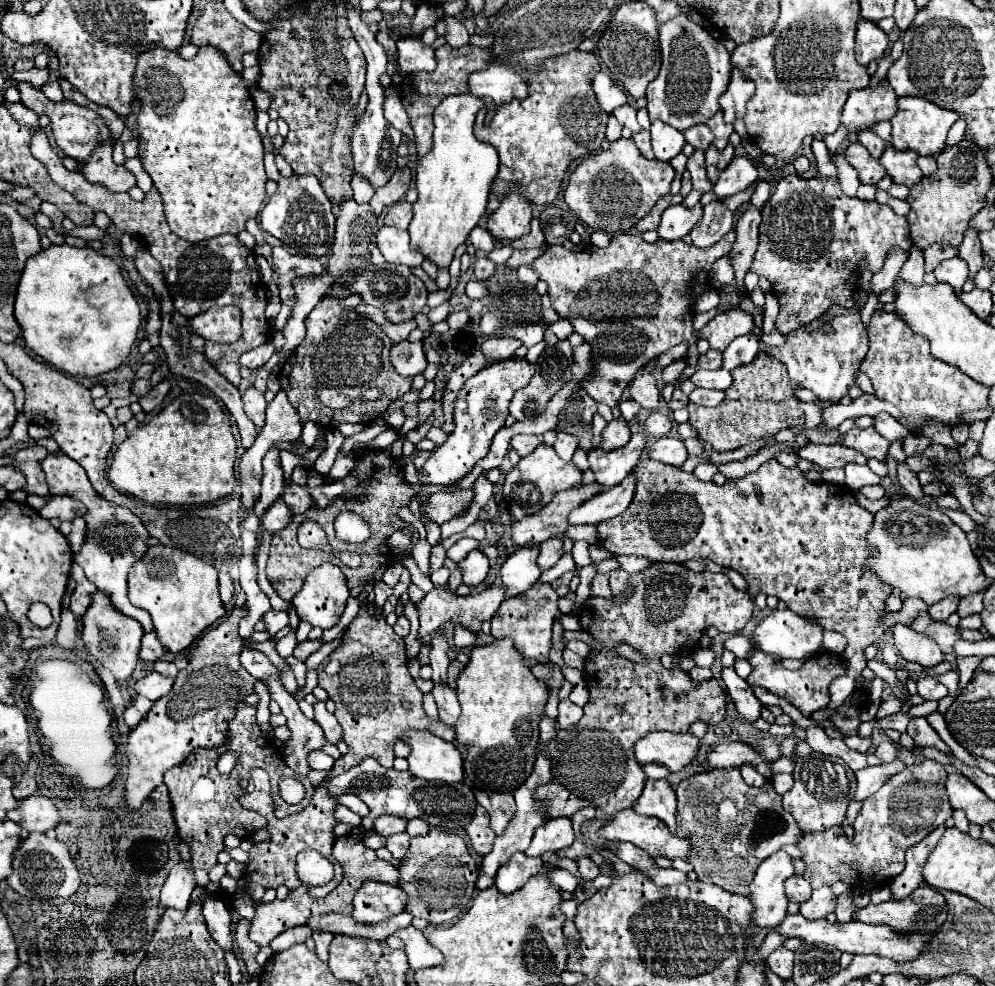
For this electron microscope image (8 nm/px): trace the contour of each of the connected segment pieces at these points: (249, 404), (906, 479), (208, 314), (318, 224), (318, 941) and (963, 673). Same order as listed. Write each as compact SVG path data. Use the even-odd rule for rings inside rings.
M249 387L249 389L243 391L241 397L243 397L243 403L245 403L247 417L253 419L257 429L263 429L263 425L265 425L265 407L267 407L267 403L263 399L263 393L255 387Z
M897 463L897 481L903 485L903 489L913 497L913 499L921 499L923 491L917 479L917 473L913 473L905 463Z
M235 305L211 307L189 319L191 333L215 341L215 343L235 343L241 335L241 311Z
M265 151L265 170L269 179L279 183L279 189L261 211L259 217L261 227L269 235L277 237L281 243L295 247L297 253L301 255L313 255L313 257L327 255L335 235L335 215L331 201L327 199L327 195L319 185L319 179L313 175L301 175L301 177L291 175L287 179L281 179L271 151Z
M313 931L313 941L315 941L315 953L319 955L319 959L327 961L329 945L333 941L333 933L329 933L329 931Z
M971 656L971 657L965 657L965 658L957 658L957 666L959 669L959 675L960 675L960 682L959 687L956 692L956 697L960 696L960 694L963 692L963 690L966 688L967 683L972 678L975 669L979 667L979 656Z

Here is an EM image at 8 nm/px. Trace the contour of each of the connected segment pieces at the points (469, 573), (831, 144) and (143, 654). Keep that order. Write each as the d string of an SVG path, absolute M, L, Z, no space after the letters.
M479 549L471 551L457 565L459 565L461 573L463 573L463 583L469 585L469 587L477 587L485 579L485 575L489 571L489 559Z
M839 127L833 135L825 135L825 139L823 139L823 141L825 141L827 149L829 149L831 153L835 153L835 151L843 145L843 141L845 141L847 137L849 137L849 135L847 135L847 131L843 131L843 129Z
M155 631L145 633L145 635L143 635L143 639L141 639L139 659L149 661L149 663L155 663L155 661L159 661L159 659L163 657L163 653L165 653L165 649L163 649L163 645L159 643L159 639L157 639Z

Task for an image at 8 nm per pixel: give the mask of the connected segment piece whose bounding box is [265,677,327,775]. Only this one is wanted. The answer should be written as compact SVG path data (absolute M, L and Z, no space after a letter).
M269 677L265 679L265 685L269 687L271 699L277 701L281 705L283 715L287 717L287 727L291 731L291 739L287 741L285 747L285 763L299 775L307 775L309 767L307 767L307 753L313 749L321 749L327 739L323 735L323 729L319 727L317 721L309 721L297 701L293 699L293 695L289 695L281 683L279 677Z

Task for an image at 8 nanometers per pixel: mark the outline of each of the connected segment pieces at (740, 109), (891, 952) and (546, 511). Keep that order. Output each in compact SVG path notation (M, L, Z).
M737 67L731 69L731 83L727 85L727 91L719 97L719 105L725 113L725 121L733 123L735 119L745 117L745 105L755 93L755 83L743 75Z
M801 913L797 915L787 915L787 919L775 927L777 931L781 931L787 937L799 937L805 943L813 943L813 945L835 945L839 951L847 951L853 955L859 953L873 953L879 957L889 957L893 961L909 961L909 959L917 959L927 943L931 943L933 935L899 935L897 931L891 931L891 927L887 925L867 925L861 921L849 921L849 923L835 923L831 925L827 919L819 919L819 921L807 921Z
M599 483L557 493L551 499L551 503L543 507L543 511L539 511L537 515L527 515L513 525L513 543L519 547L539 545L551 539L553 535L563 535L569 527L567 515L597 493L599 493Z

